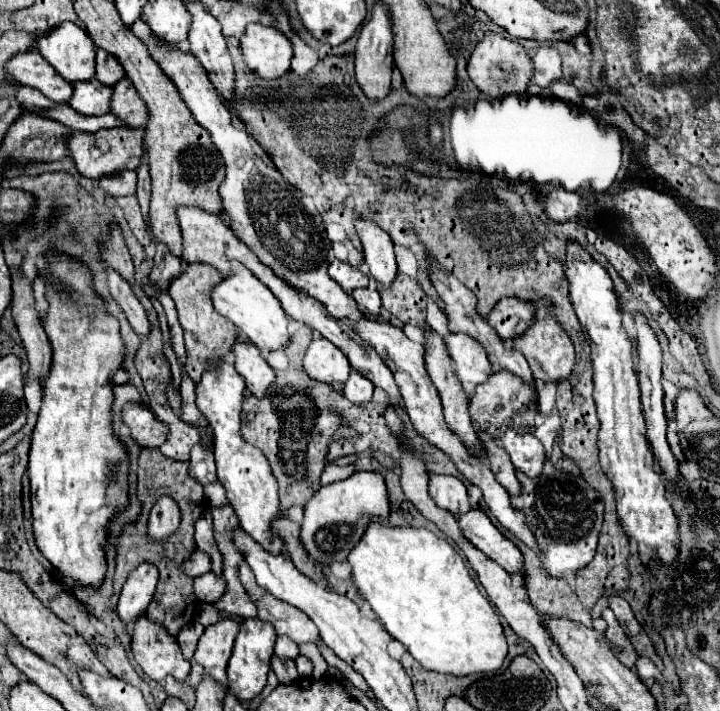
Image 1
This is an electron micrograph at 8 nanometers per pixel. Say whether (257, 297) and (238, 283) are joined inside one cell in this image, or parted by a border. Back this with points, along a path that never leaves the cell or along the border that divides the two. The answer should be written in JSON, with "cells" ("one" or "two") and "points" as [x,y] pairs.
{"cells":"one","points":[[248,292]]}

